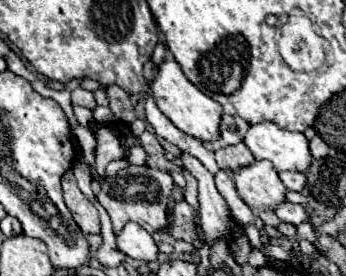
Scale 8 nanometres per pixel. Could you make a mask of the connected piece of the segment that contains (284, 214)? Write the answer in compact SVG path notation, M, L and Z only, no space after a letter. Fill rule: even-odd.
M286 202L286 204L280 204L274 212L282 222L290 222L294 226L310 220L310 212L306 212L306 206L300 206L300 204Z

